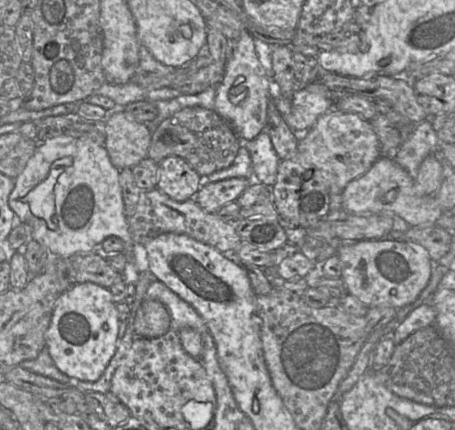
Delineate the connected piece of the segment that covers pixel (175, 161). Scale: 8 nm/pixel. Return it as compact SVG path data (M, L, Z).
M168 156L158 164L157 188L172 200L192 199L200 187L201 176L185 159Z

